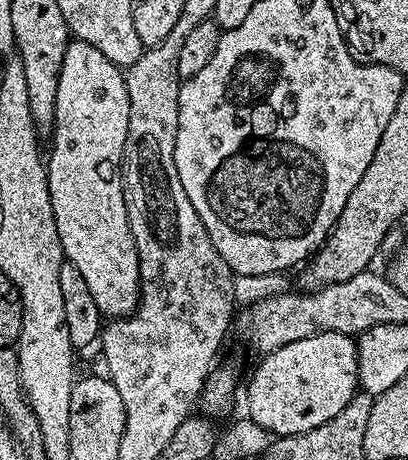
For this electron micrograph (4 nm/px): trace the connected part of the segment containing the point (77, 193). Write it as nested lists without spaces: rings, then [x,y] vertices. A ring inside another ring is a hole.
[[[77,39],[71,40],[64,51],[64,63],[60,67],[60,83],[56,83],[56,111],[54,112],[54,123],[52,134],[54,142],[48,149],[48,160],[46,161],[46,178],[48,187],[52,195],[52,211],[56,215],[56,231],[60,231],[60,243],[62,244],[62,256],[84,275],[84,283],[88,283],[88,291],[92,291],[92,299],[96,299],[96,307],[102,312],[103,318],[113,319],[116,317],[128,317],[138,307],[138,296],[142,290],[140,283],[140,267],[138,266],[138,256],[136,255],[136,243],[132,239],[132,231],[128,223],[128,211],[126,210],[126,200],[122,190],[122,152],[124,143],[128,139],[128,87],[123,70],[119,66],[113,65],[92,43],[84,43]]]

